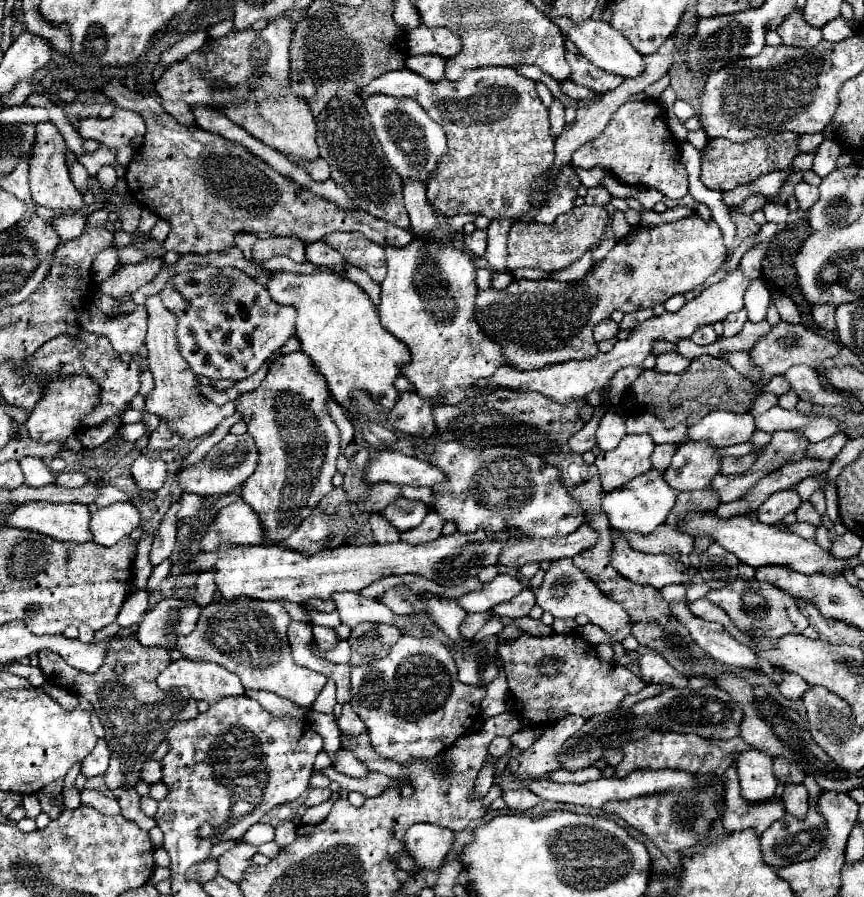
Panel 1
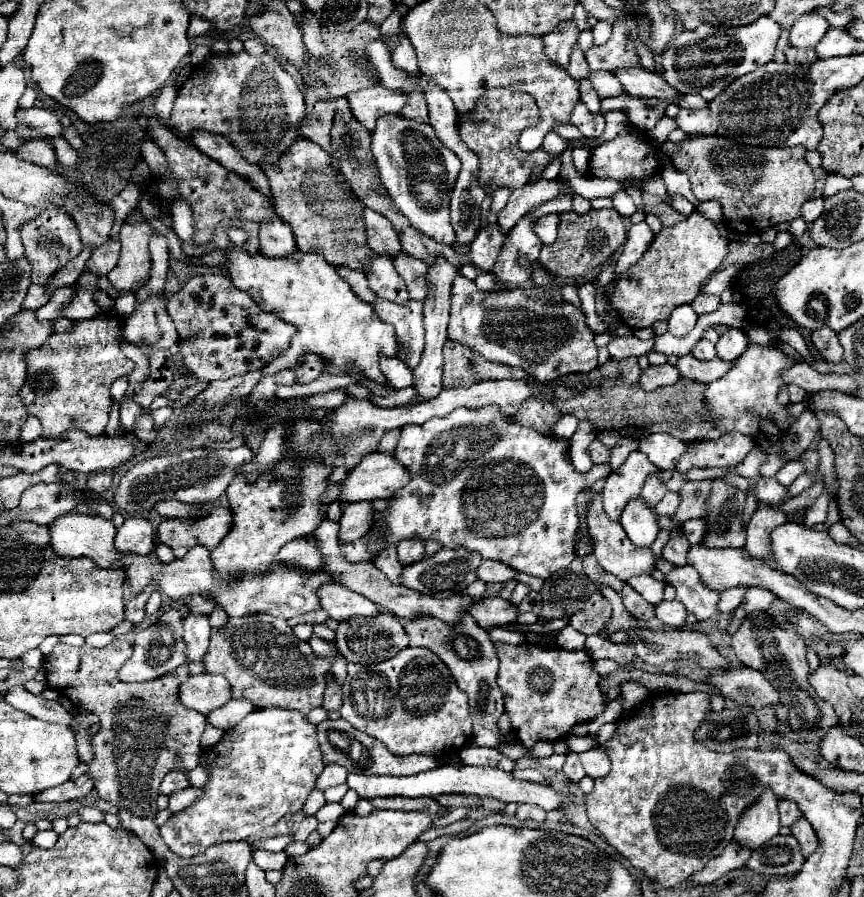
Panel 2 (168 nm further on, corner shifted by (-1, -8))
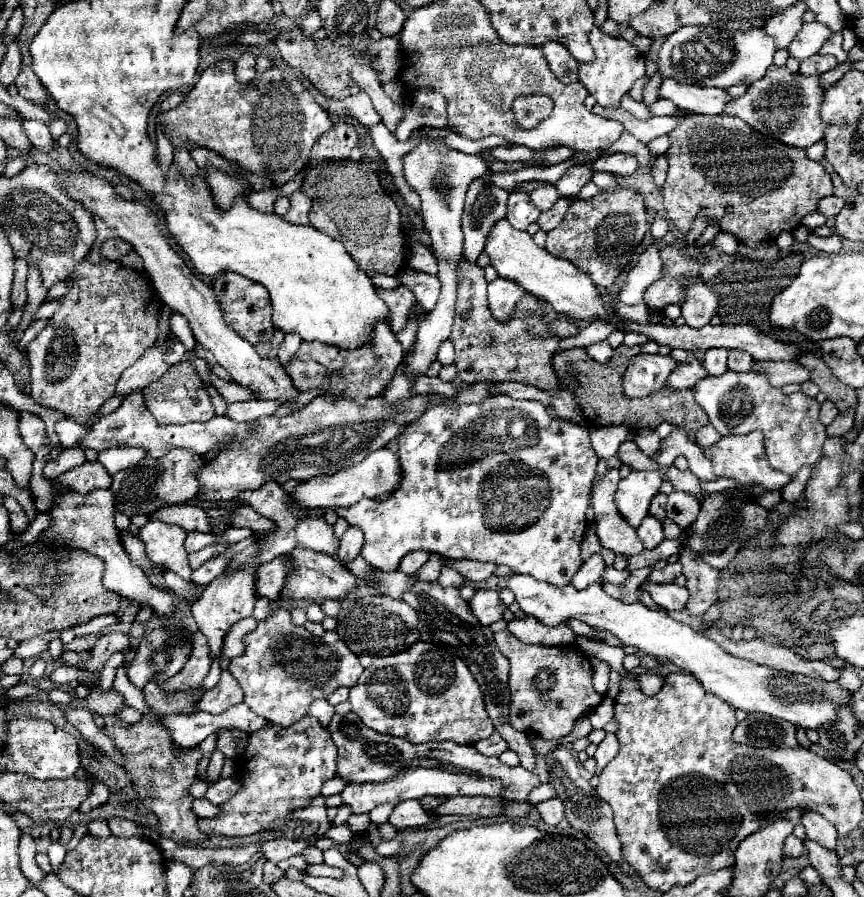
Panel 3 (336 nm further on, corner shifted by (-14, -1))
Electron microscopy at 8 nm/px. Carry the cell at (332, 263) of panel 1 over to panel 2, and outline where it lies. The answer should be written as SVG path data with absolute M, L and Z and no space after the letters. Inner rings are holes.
M336 267L336 269L338 269L338 275L352 287L352 291L354 291L362 301L372 303L372 301L376 299L376 295L370 291L368 281L366 281L366 277L364 277L362 271L350 271L350 269L346 269L346 267Z

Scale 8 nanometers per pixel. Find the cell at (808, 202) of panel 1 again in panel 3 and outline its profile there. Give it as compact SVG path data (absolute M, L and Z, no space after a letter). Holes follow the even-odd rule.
M827 196L827 198L821 198L819 200L819 212L825 216L825 218L835 218L841 208L845 206L845 200L843 198L837 198L837 196Z

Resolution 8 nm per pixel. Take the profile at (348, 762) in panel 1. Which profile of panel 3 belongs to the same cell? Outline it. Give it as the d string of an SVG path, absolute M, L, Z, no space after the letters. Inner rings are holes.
M413 768L403 772L395 780L385 782L371 782L371 784L347 784L341 792L343 804L351 808L351 814L369 814L373 808L381 804L399 804L409 798L423 798L423 796L501 796L501 780L487 778L487 776L469 776L469 774L451 774L435 768Z

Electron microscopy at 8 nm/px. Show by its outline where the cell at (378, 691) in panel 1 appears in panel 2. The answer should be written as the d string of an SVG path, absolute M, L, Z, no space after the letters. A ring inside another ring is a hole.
M406 647L392 659L374 665L348 663L342 695L344 703L338 709L342 719L382 741L392 755L452 757L472 739L468 697L456 687L448 667L430 649Z

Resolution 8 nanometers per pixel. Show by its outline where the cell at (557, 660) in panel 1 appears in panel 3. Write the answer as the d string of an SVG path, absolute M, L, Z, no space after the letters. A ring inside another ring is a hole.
M509 630L495 632L493 636L495 636L495 644L497 644L499 652L509 660L509 666L511 666L511 672L509 672L509 700L511 700L509 724L513 728L517 728L519 732L527 732L527 734L537 732L543 740L559 740L573 730L573 724L577 722L577 718L591 712L603 700L603 696L599 696L591 684L591 678L593 678L591 662L585 654L577 652L577 648L523 644Z

